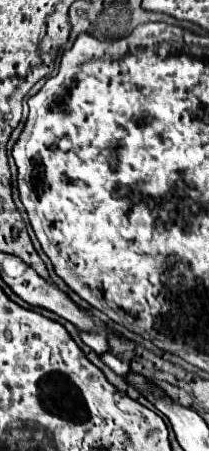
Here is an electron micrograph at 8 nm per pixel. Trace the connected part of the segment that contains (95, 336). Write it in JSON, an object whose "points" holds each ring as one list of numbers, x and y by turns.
{"points":[[81,331,81,339,83,339,83,343,87,343,97,355,109,351,109,347,107,347,107,337,101,335,101,333,83,333,83,331]]}

